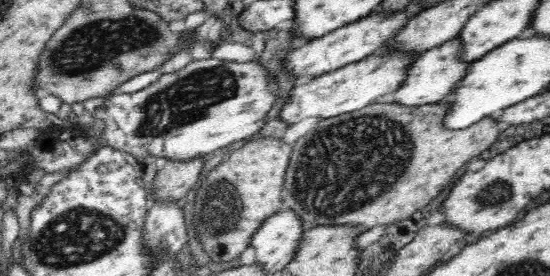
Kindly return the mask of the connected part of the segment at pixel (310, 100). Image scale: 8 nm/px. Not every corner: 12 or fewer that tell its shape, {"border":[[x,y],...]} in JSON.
{"border":[[374,53],[290,90],[289,128],[395,92],[417,55]]}

